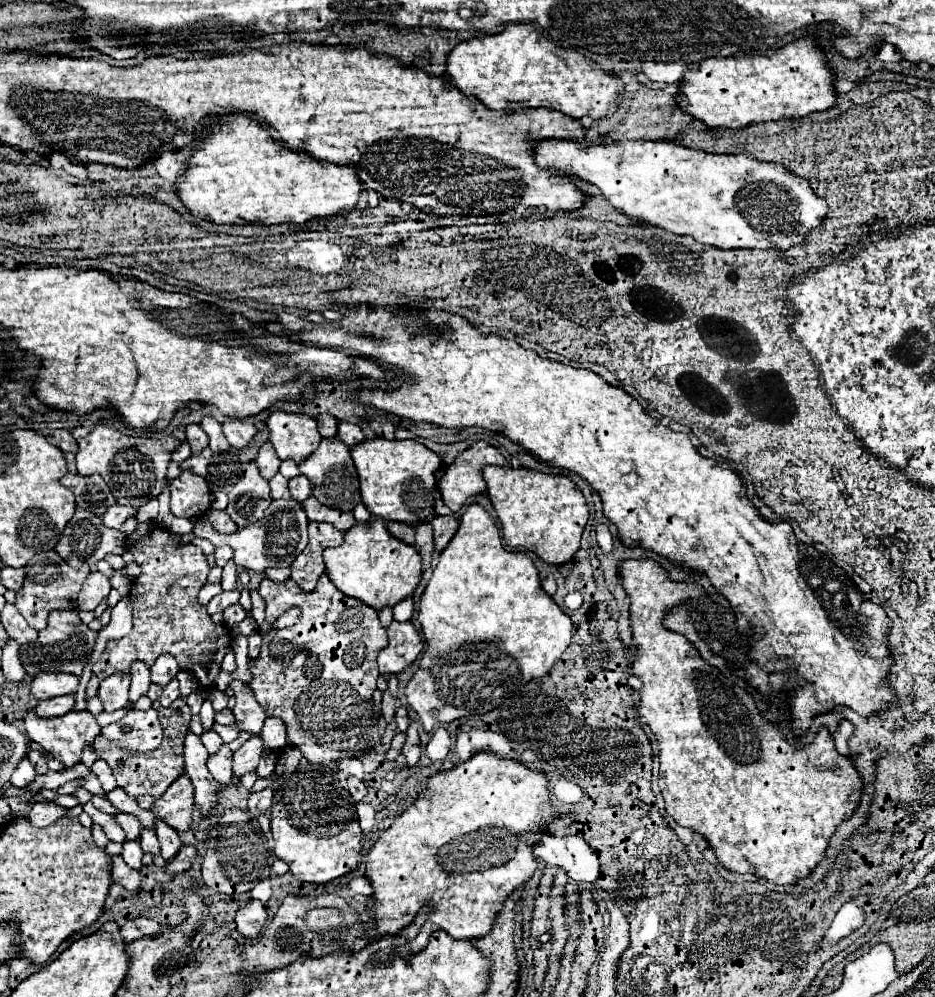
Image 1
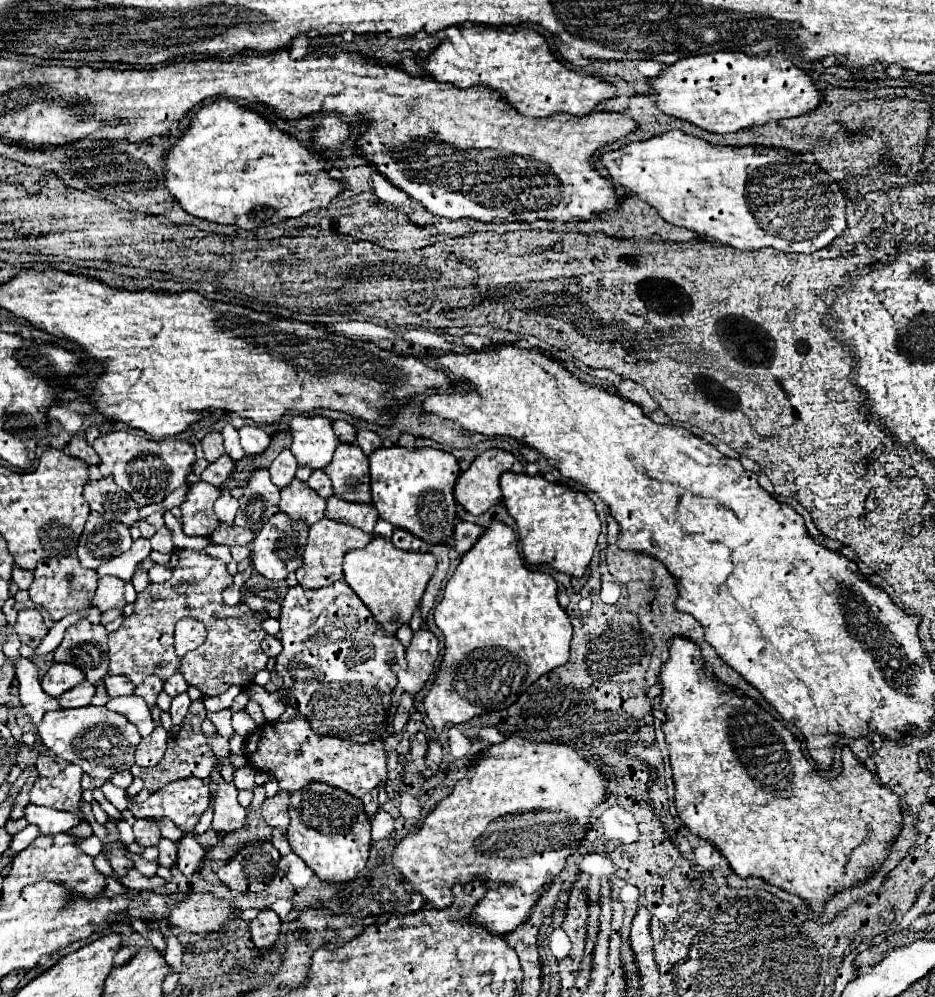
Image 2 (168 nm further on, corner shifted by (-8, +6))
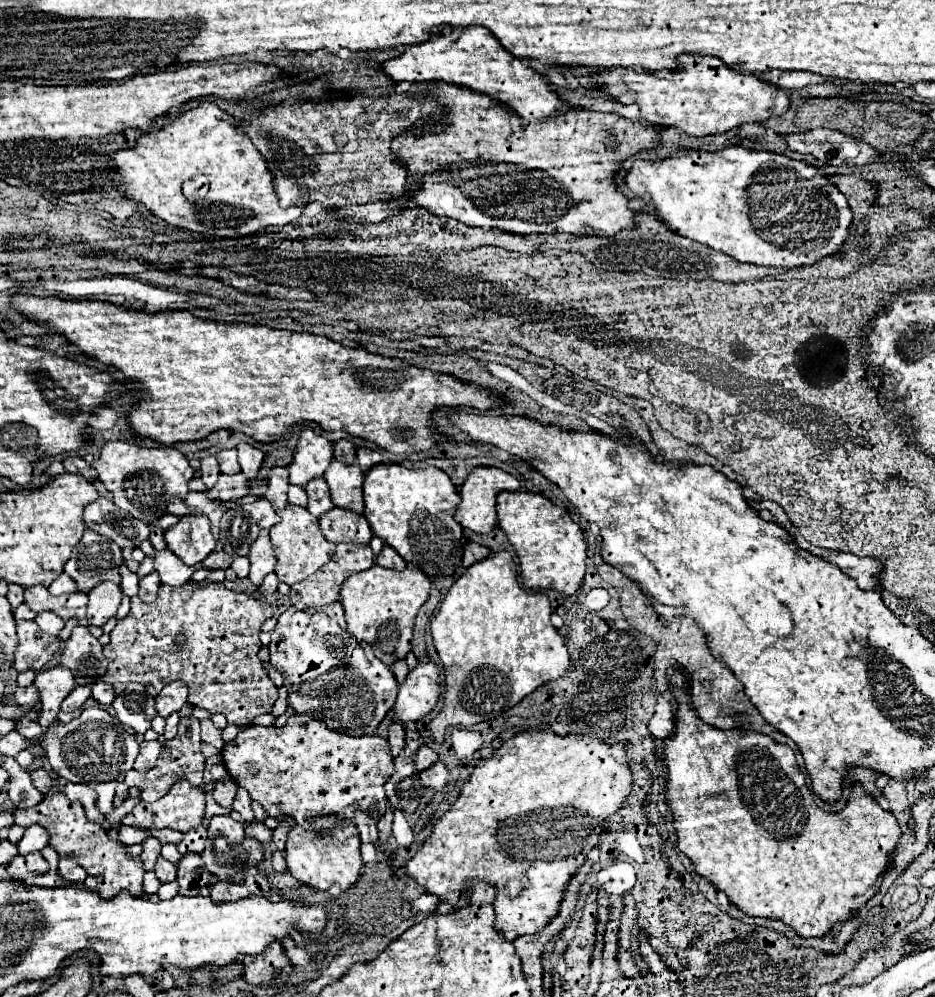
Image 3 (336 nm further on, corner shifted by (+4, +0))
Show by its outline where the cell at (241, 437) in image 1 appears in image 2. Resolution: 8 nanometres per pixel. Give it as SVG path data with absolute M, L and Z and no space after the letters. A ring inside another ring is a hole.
M245 425L239 429L241 437L241 447L245 449L247 455L257 455L263 453L269 445L269 433L257 425Z

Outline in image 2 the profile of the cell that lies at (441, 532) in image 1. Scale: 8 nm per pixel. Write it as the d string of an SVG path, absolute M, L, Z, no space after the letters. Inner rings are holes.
M459 521L455 525L455 531L453 531L453 549L459 555L463 555L479 539L481 533L483 533L483 527L479 527L475 523L469 523L469 521Z

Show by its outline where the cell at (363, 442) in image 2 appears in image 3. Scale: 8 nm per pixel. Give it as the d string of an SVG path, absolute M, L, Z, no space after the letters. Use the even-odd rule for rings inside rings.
M363 447L363 449L357 449L357 463L359 463L359 467L367 473L371 467L375 467L375 465L379 465L383 459L381 459L381 453L379 451L373 451L373 449L367 449L367 447Z

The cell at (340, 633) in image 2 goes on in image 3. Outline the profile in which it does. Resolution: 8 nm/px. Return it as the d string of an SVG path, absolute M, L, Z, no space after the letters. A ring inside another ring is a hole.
M331 603L327 607L313 607L309 611L299 611L289 607L281 617L277 627L271 631L271 665L283 675L283 683L289 691L289 705L295 713L307 713L321 719L327 727L341 731L345 735L373 735L395 705L397 681L385 663L381 663L369 645L359 643L349 635L341 603Z

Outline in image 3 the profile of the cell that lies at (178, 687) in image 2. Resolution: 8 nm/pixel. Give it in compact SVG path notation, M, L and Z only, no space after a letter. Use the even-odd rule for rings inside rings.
M175 681L163 687L163 691L159 693L159 697L155 699L157 703L157 711L161 717L167 717L175 711L179 711L185 703L187 703L187 685L183 681Z

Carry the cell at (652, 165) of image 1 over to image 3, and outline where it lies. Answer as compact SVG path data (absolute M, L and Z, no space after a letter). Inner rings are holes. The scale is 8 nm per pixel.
M727 147L721 153L677 151L677 155L663 161L637 159L633 169L627 173L625 183L637 197L645 201L651 197L657 215L661 215L661 219L679 235L723 251L741 263L779 267L783 271L815 265L825 257L841 255L853 223L853 213L845 195L827 175L807 161L793 161L769 151Z

